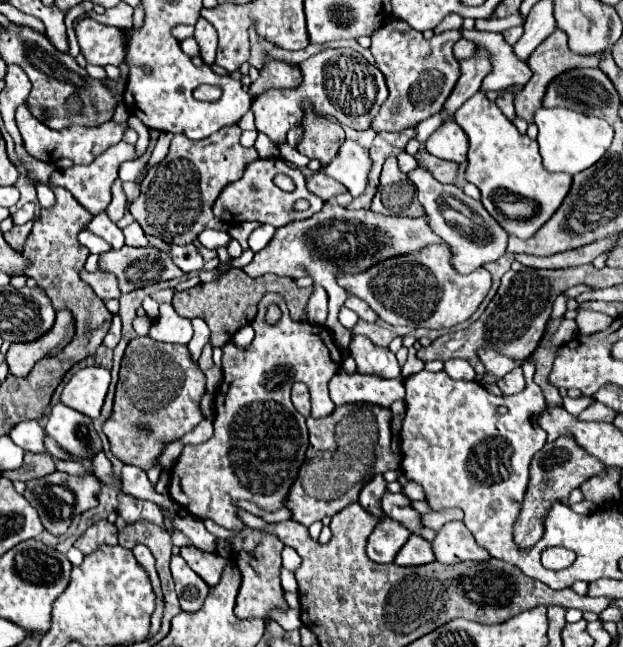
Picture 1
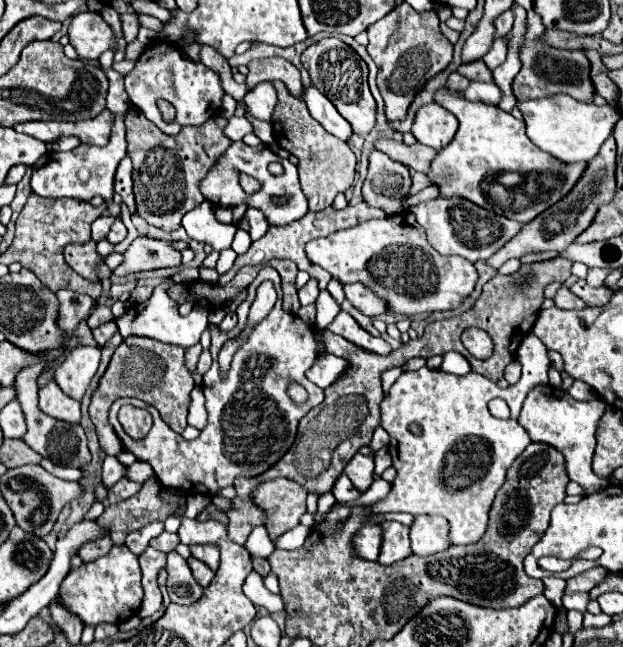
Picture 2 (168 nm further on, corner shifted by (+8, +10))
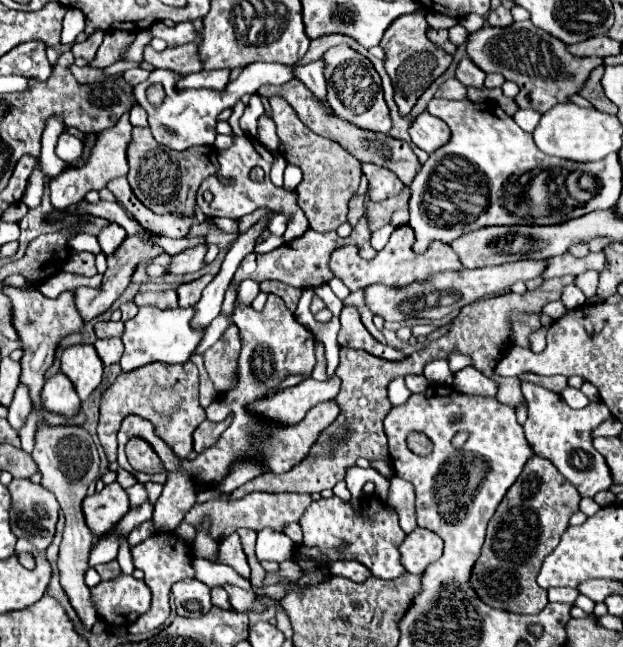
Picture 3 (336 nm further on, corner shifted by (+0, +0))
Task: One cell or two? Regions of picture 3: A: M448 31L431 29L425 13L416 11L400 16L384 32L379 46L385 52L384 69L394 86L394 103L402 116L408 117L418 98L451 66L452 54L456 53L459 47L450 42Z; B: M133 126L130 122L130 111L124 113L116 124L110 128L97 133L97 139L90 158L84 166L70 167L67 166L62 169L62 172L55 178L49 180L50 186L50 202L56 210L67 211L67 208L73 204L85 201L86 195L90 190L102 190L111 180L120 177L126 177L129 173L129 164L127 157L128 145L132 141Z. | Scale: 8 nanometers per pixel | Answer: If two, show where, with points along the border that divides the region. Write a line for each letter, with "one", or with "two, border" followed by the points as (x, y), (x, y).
A: two, border (431, 29), (428, 32), (428, 36), (451, 54)
B: one

